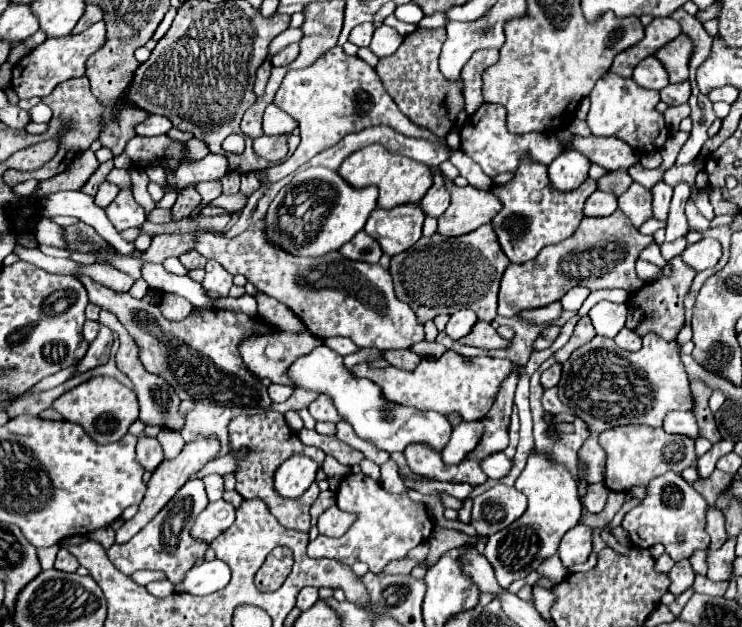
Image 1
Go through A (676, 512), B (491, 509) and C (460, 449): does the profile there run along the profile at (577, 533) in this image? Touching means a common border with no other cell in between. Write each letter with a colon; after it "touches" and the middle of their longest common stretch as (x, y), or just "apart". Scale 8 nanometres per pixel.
A: apart
B: apart
C: apart

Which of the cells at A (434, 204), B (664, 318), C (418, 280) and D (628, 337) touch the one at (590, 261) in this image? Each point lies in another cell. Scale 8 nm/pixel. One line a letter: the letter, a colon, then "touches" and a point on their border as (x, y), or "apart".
A: apart
B: touches (636, 288)
C: touches (498, 288)
D: apart

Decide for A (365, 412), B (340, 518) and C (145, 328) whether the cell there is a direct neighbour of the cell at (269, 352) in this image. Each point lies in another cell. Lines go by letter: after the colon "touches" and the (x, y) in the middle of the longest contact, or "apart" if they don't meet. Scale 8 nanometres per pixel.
A: touches (295, 360)
B: apart
C: touches (241, 356)

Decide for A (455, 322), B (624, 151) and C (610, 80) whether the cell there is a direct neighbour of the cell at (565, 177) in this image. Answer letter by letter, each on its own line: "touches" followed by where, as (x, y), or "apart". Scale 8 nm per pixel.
A: apart
B: touches (582, 154)
C: apart

